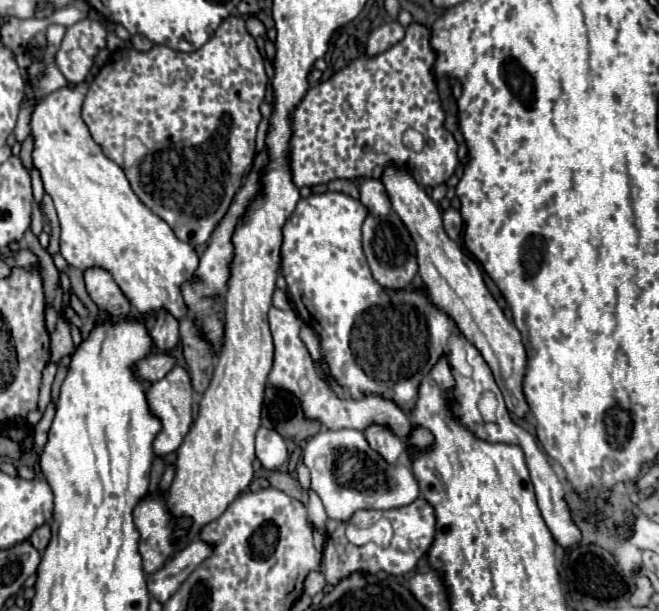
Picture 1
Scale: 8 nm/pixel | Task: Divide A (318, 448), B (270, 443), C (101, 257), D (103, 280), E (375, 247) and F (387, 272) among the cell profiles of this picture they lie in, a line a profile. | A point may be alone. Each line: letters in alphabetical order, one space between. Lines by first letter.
A
B
C
D
E F

